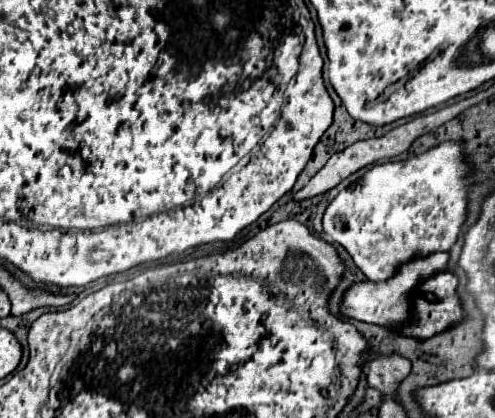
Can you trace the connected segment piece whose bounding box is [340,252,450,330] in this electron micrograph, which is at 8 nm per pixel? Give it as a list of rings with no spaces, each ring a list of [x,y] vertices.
[[[436,252],[426,258],[416,258],[404,264],[404,268],[400,268],[396,276],[392,276],[386,282],[370,282],[370,280],[358,282],[352,286],[352,290],[346,292],[340,310],[348,318],[396,330],[396,326],[404,326],[404,318],[408,318],[408,306],[412,306],[408,298],[412,298],[412,290],[416,288],[416,282],[424,282],[424,278],[436,274],[436,270],[448,270],[448,260],[450,260],[448,252]]]

